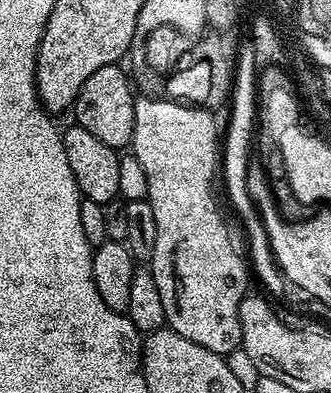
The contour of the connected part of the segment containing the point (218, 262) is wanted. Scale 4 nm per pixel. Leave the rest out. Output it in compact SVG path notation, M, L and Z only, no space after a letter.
M157 97L136 98L135 124L130 145L137 161L141 161L141 169L145 169L149 177L146 200L157 221L157 245L153 245L149 270L157 281L157 289L161 289L166 326L181 333L181 337L188 341L193 341L193 345L201 345L201 349L209 349L209 353L226 357L243 345L239 310L243 296L249 291L249 267L244 256L242 259L238 249L231 244L231 235L223 224L223 215L211 192L211 182L215 175L217 179L217 168L221 163L221 127L215 124L211 116L214 114L210 110L174 98L153 98Z

